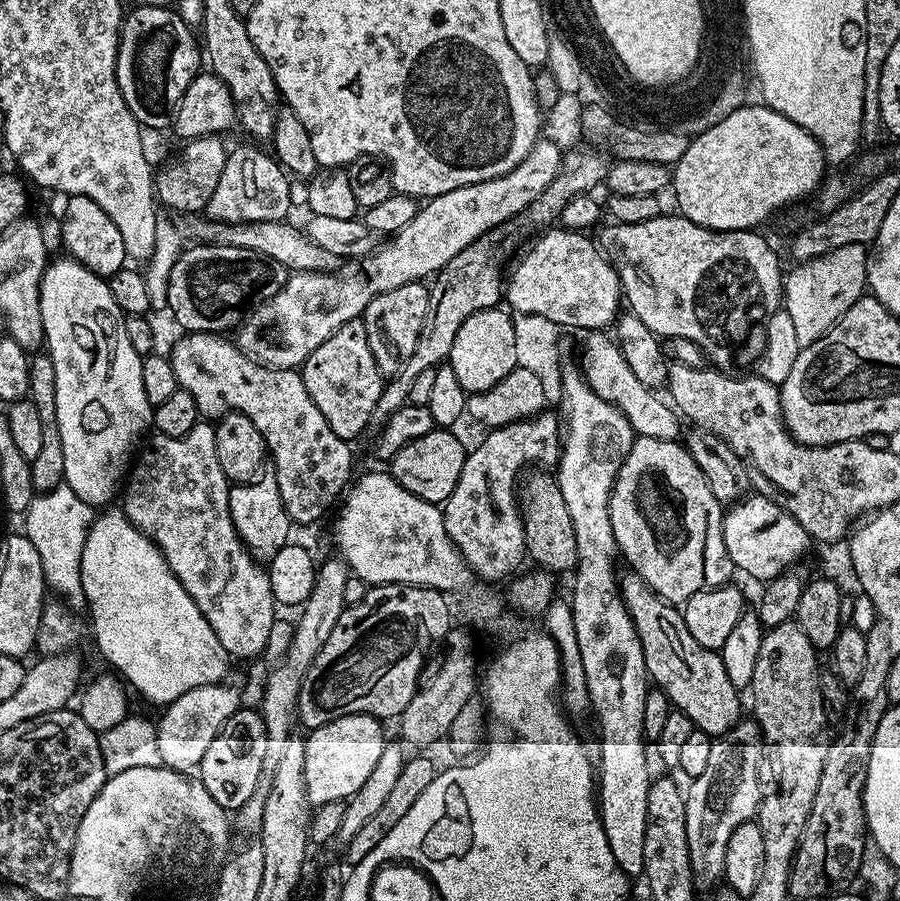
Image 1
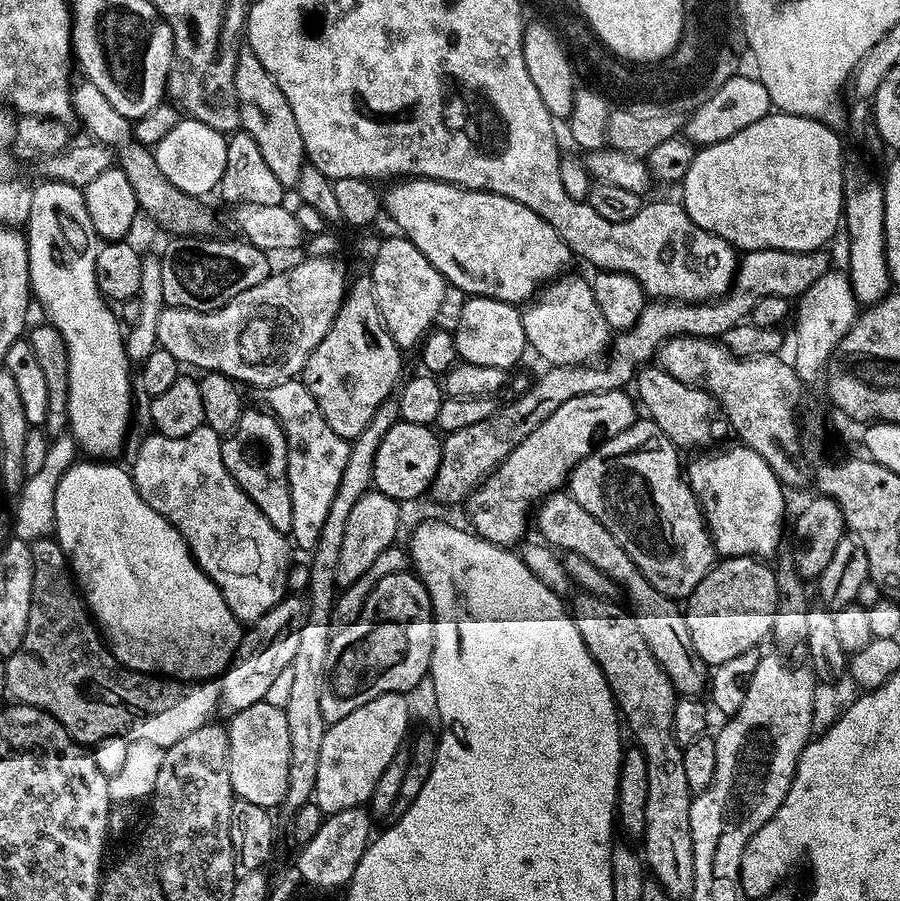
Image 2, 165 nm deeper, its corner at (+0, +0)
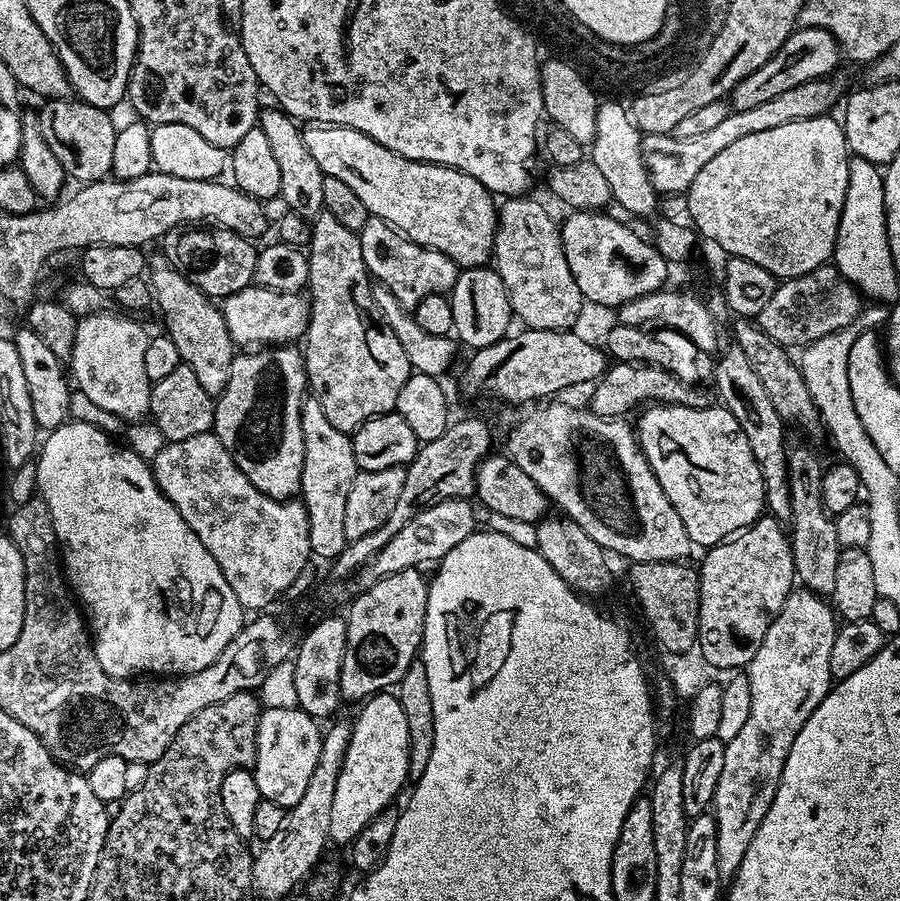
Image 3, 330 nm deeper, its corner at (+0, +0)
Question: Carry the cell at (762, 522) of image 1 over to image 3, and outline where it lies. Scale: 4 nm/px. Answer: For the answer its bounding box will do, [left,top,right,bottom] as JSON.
[634,404,766,550]

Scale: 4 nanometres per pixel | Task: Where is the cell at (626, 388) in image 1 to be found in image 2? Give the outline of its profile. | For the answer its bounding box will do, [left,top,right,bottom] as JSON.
[522,275,610,366]

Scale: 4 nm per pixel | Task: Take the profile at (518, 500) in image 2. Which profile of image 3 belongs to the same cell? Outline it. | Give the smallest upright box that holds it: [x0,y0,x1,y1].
[590,362,714,418]

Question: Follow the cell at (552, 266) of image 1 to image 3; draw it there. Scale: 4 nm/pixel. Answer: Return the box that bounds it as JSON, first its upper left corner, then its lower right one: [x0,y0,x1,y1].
[303,126,498,269]

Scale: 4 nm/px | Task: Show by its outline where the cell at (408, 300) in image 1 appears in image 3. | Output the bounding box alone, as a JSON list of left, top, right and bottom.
[359,216,458,310]

